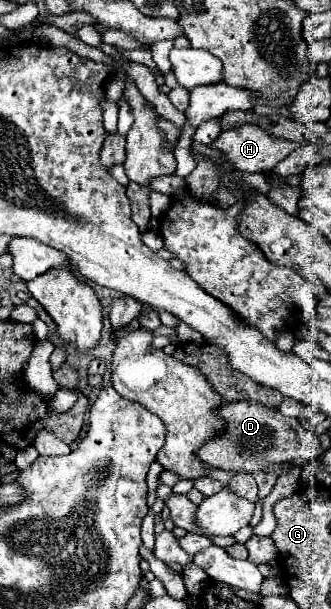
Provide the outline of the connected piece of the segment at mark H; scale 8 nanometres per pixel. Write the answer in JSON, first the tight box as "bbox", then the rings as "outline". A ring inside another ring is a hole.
{"bbox":[211,124,297,172],"outline":[[[255,124],[223,130],[211,148],[219,150],[241,172],[269,172],[297,148],[295,142],[271,136]]]}

